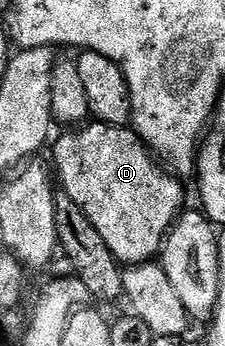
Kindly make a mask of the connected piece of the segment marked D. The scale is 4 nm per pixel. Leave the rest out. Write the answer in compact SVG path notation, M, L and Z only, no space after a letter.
M89 121L76 129L66 131L69 131L66 135L58 137L57 144L56 139L52 144L53 163L57 166L55 179L60 190L67 197L71 197L71 201L75 201L75 205L79 205L83 213L87 213L87 221L95 225L99 237L103 237L107 249L111 249L118 263L140 265L156 260L165 245L165 238L169 236L169 230L181 218L187 207L185 191L181 188L182 180L176 174L168 175L156 163L158 160L151 154L141 136L129 127Z

